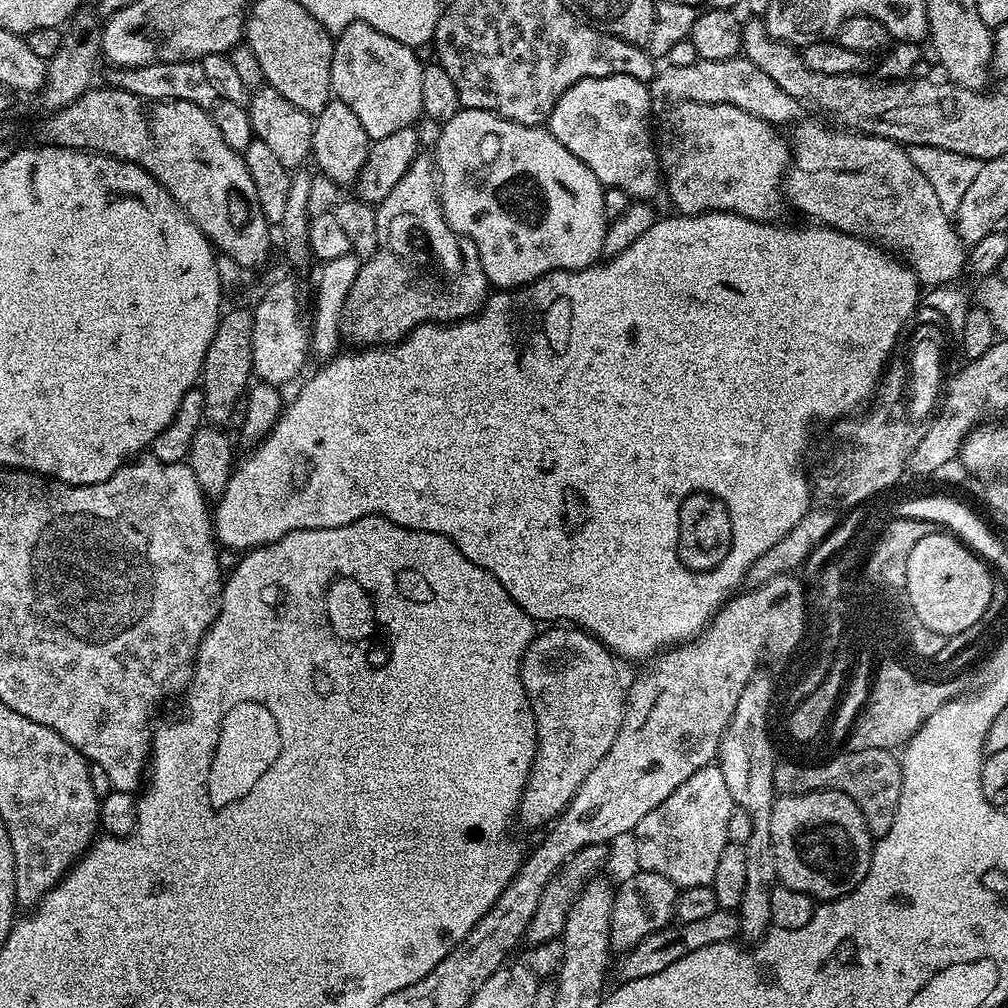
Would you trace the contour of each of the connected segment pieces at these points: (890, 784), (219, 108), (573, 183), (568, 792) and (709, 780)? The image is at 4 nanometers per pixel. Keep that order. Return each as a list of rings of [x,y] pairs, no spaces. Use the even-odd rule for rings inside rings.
[[[844,750],[841,756],[825,764],[784,764],[777,763],[774,770],[774,786],[781,796],[797,796],[799,792],[841,792],[858,806],[866,822],[868,832],[874,838],[889,832],[898,811],[898,798],[902,798],[902,770],[895,751]]]
[[[183,60],[173,64],[147,64],[141,68],[112,68],[109,73],[107,80],[109,85],[126,90],[130,94],[138,94],[147,100],[194,102],[194,106],[206,110],[206,114],[210,114],[210,118],[214,118],[214,122],[218,126],[218,130],[222,130],[222,138],[226,138],[226,146],[230,146],[230,150],[243,154],[246,146],[250,146],[250,142],[254,138],[247,107],[230,102],[230,98],[222,98],[222,94],[218,94],[218,90],[214,90],[213,84],[206,79],[206,74],[199,62]]]
[[[461,108],[454,114],[454,118],[443,121],[439,125],[440,137],[436,140],[436,156],[434,155],[434,171],[438,177],[438,191],[440,206],[444,221],[458,234],[470,238],[478,250],[478,258],[482,262],[482,270],[486,274],[489,285],[496,290],[511,290],[521,288],[524,284],[534,282],[551,272],[576,272],[580,268],[591,268],[601,259],[604,251],[604,239],[608,229],[606,210],[602,210],[602,194],[605,187],[600,179],[590,170],[590,166],[583,164],[547,127],[530,124],[515,124],[512,120],[505,120],[494,112],[478,110],[477,108]]]
[[[552,626],[549,632],[533,635],[530,646],[524,651],[520,663],[522,686],[528,695],[528,701],[536,723],[536,756],[521,794],[518,820],[536,828],[539,824],[551,825],[563,812],[564,807],[578,794],[586,774],[606,758],[606,750],[614,746],[618,730],[622,727],[624,702],[626,699],[625,681],[620,681],[620,672],[616,669],[618,660],[601,640],[575,626]]]
[[[711,763],[690,774],[662,806],[654,806],[654,810],[638,822],[634,833],[636,860],[640,863],[637,865],[645,872],[670,878],[677,889],[711,884],[714,870],[718,870],[718,858],[722,858],[722,850],[728,844],[726,825],[733,807],[730,789],[719,766]]]

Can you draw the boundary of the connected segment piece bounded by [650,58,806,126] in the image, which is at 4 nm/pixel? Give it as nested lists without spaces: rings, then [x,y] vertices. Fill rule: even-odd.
[[[746,58],[735,60],[696,60],[694,66],[664,66],[657,71],[650,81],[653,97],[668,100],[669,105],[679,104],[681,100],[702,102],[703,104],[729,104],[738,106],[738,110],[746,110],[767,124],[783,126],[791,122],[805,119],[806,108],[794,99],[770,74],[758,70],[754,62]]]

